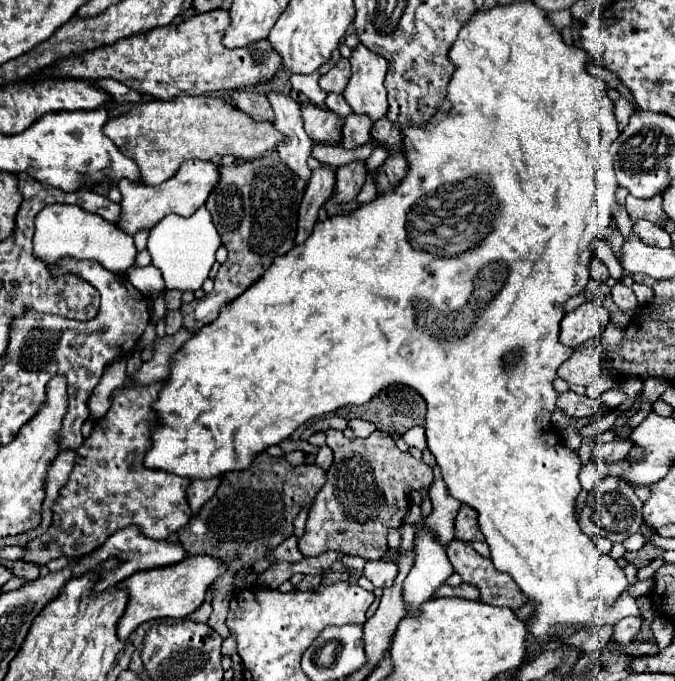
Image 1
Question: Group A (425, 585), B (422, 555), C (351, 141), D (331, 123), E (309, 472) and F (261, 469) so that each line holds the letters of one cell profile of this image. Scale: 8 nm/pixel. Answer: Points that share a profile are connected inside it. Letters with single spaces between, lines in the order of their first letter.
A B
C
D
E F

